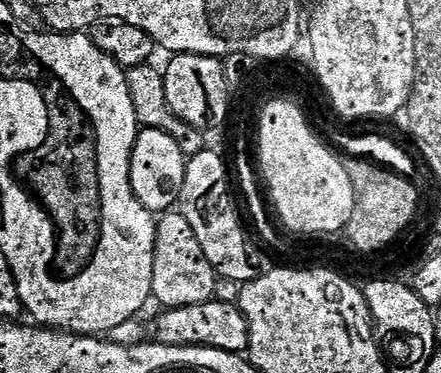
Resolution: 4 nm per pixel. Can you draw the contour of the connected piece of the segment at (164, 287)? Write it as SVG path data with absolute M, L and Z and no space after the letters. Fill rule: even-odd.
M182 211L164 212L158 218L155 227L151 284L154 300L156 302L159 300L163 307L199 305L200 302L216 296L215 280L217 280L216 271L209 263L209 259L205 259L205 251L201 251L201 243L197 243L197 235L193 235L193 227L189 227L189 219L185 219Z

